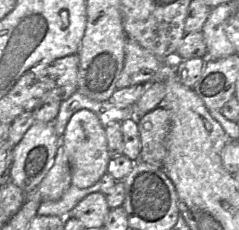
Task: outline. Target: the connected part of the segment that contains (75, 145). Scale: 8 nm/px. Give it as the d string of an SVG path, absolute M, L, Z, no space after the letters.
M79 110L72 115L61 138L71 167L71 184L77 188L88 188L97 183L104 174L111 157L108 152L105 127L97 115L90 110Z

